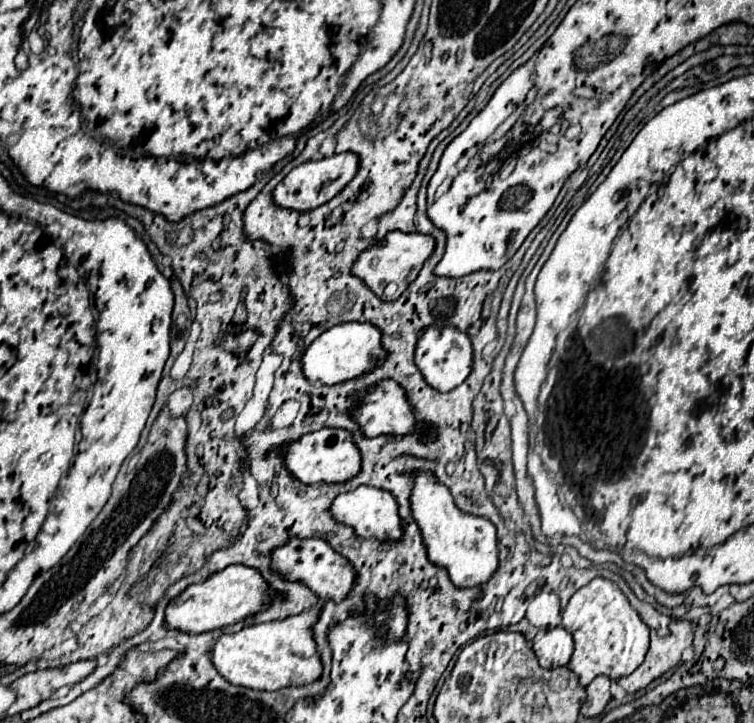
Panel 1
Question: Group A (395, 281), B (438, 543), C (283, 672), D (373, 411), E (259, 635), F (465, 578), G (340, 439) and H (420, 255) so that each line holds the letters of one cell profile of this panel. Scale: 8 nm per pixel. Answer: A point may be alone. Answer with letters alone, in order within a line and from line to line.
A H
B F
C E
D
G

